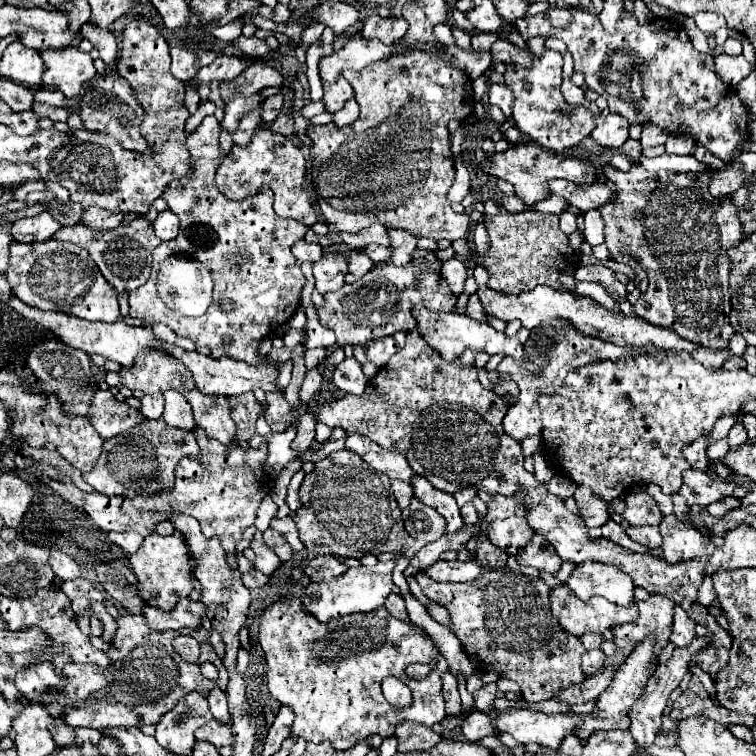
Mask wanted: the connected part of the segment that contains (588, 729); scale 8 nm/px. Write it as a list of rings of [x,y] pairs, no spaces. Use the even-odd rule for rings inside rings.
[[[651,636],[647,640],[643,640],[643,644],[639,644],[639,648],[629,656],[629,660],[623,664],[623,668],[615,674],[613,682],[609,684],[609,688],[597,698],[595,708],[591,714],[585,714],[583,720],[579,722],[575,736],[583,742],[589,740],[591,734],[595,732],[609,732],[609,730],[627,730],[629,728],[629,710],[631,706],[639,700],[639,696],[643,696],[643,690],[649,682],[649,678],[653,676],[655,668],[651,668]]]

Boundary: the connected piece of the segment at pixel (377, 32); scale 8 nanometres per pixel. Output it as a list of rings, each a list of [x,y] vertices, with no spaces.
[[[373,14],[367,18],[361,36],[363,38],[377,38],[383,42],[399,42],[405,32],[407,32],[409,24],[405,18],[383,18],[379,14]]]

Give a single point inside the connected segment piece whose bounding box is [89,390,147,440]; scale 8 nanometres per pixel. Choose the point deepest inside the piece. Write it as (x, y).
(110, 417)

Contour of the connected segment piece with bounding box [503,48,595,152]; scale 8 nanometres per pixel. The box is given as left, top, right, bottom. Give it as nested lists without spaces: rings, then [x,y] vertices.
[[[543,48],[541,56],[531,54],[533,66],[531,68],[521,68],[515,64],[507,64],[505,70],[505,84],[513,90],[515,100],[513,100],[513,120],[517,128],[527,134],[533,142],[539,146],[545,146],[553,152],[565,152],[571,150],[573,146],[579,146],[583,138],[587,138],[593,128],[595,128],[595,116],[581,106],[571,106],[565,102],[561,94],[561,66],[563,66],[563,56],[555,50]]]

